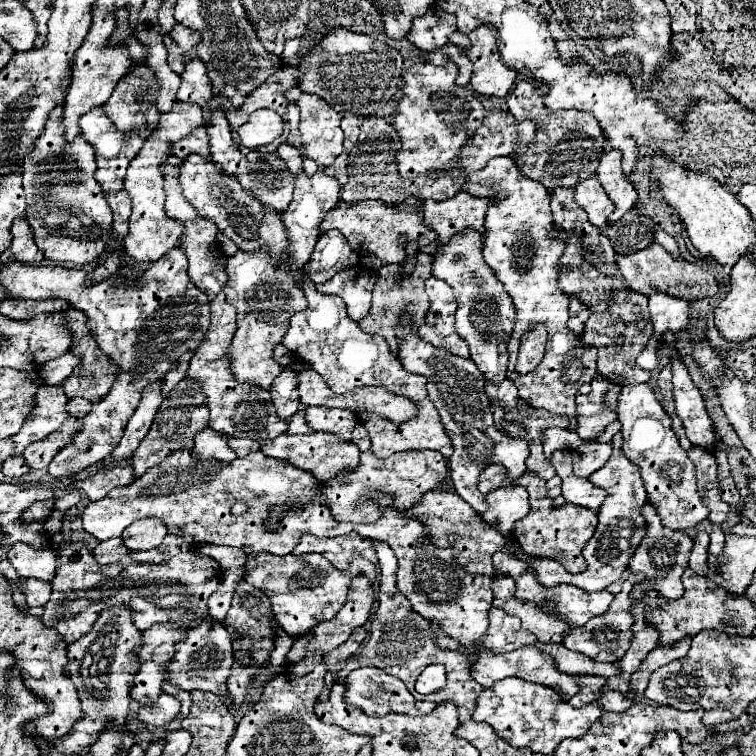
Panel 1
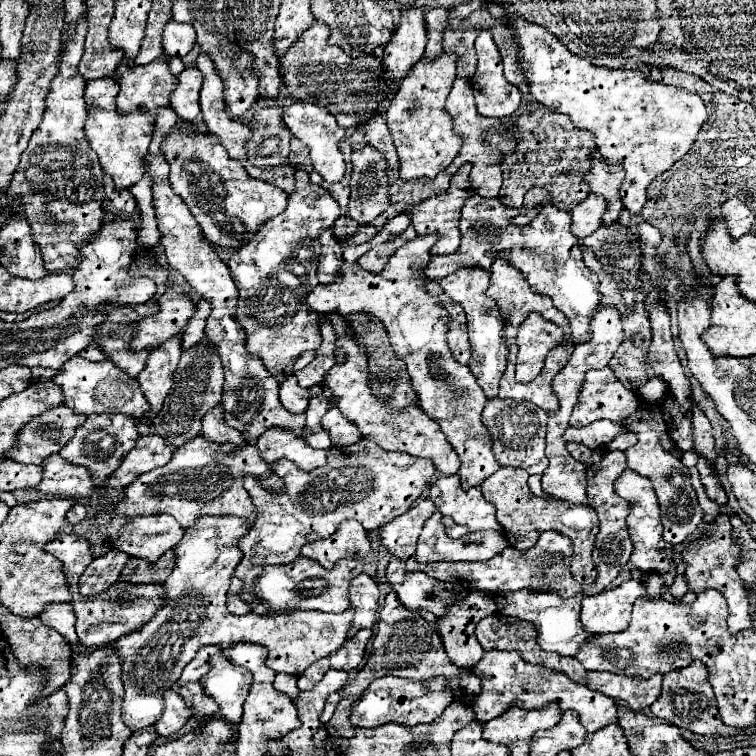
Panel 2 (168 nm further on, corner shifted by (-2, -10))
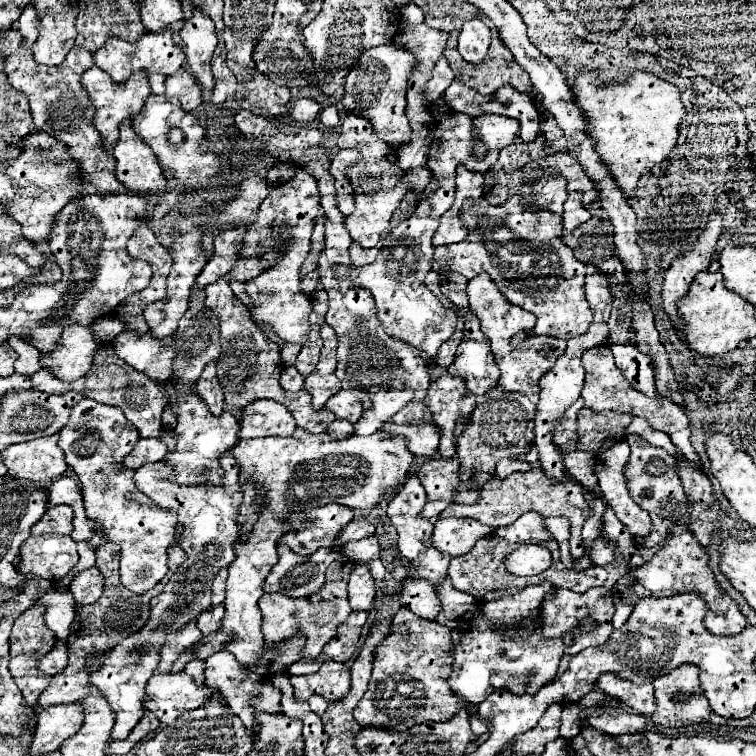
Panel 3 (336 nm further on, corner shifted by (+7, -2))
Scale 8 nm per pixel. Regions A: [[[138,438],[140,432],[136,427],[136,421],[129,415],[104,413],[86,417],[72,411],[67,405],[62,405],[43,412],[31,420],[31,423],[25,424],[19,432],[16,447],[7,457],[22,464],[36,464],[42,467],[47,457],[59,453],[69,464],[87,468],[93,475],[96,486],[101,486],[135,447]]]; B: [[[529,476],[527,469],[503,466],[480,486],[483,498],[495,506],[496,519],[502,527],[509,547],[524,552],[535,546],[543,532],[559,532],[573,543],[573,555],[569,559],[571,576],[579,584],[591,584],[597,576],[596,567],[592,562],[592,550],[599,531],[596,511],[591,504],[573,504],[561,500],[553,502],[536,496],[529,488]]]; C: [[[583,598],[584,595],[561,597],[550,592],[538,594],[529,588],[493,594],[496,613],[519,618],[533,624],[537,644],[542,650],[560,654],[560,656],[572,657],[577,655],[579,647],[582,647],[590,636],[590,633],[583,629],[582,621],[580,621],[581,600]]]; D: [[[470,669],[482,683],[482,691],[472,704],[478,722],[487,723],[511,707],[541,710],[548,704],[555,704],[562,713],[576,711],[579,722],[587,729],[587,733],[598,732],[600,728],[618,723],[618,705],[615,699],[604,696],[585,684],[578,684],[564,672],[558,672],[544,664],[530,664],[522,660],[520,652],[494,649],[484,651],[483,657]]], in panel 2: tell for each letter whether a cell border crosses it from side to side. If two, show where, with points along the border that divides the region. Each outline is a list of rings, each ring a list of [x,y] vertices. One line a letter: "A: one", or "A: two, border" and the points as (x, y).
A: two, border (86, 417), (84, 422), (58, 452)
B: one
C: one
D: one

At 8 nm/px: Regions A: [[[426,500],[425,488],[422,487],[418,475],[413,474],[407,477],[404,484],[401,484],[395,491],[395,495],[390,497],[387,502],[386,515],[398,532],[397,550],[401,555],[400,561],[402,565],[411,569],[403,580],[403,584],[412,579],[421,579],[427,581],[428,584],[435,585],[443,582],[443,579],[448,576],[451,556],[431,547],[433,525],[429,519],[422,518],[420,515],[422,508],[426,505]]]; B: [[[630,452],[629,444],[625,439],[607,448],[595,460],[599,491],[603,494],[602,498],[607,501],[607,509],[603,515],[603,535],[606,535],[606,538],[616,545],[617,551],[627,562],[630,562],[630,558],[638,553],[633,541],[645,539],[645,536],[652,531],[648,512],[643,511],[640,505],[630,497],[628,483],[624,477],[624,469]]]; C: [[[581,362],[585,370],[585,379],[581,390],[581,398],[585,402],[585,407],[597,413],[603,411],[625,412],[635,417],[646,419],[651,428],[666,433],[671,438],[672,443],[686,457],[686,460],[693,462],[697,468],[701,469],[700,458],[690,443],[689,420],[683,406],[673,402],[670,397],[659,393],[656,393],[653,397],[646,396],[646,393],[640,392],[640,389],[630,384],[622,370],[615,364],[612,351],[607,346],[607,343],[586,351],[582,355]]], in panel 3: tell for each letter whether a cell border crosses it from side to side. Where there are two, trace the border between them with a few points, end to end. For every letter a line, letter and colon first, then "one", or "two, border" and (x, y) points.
A: two, border (430, 547), (415, 559), (408, 559), (404, 555), (401, 556)
B: two, border (607, 505), (611, 507), (615, 517), (634, 539)
C: one

